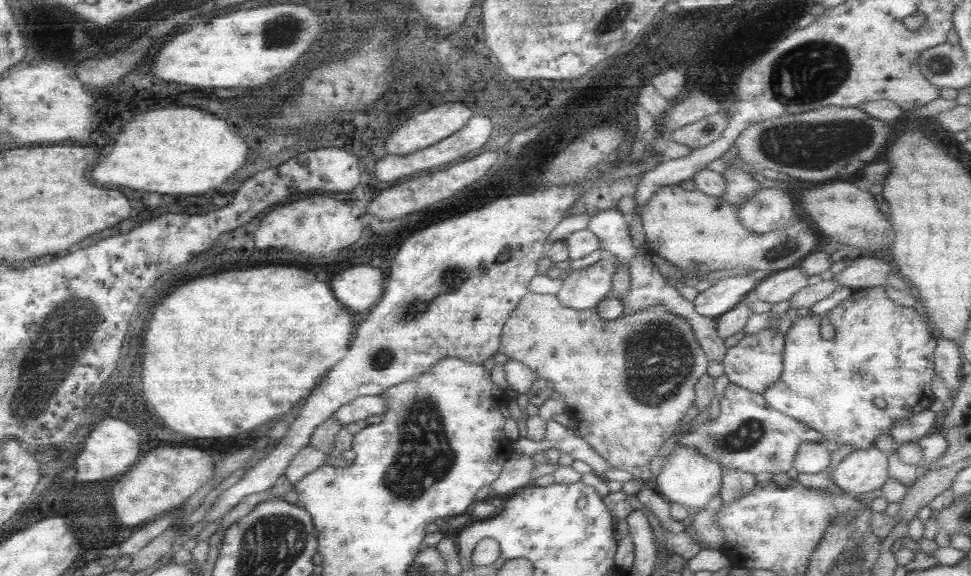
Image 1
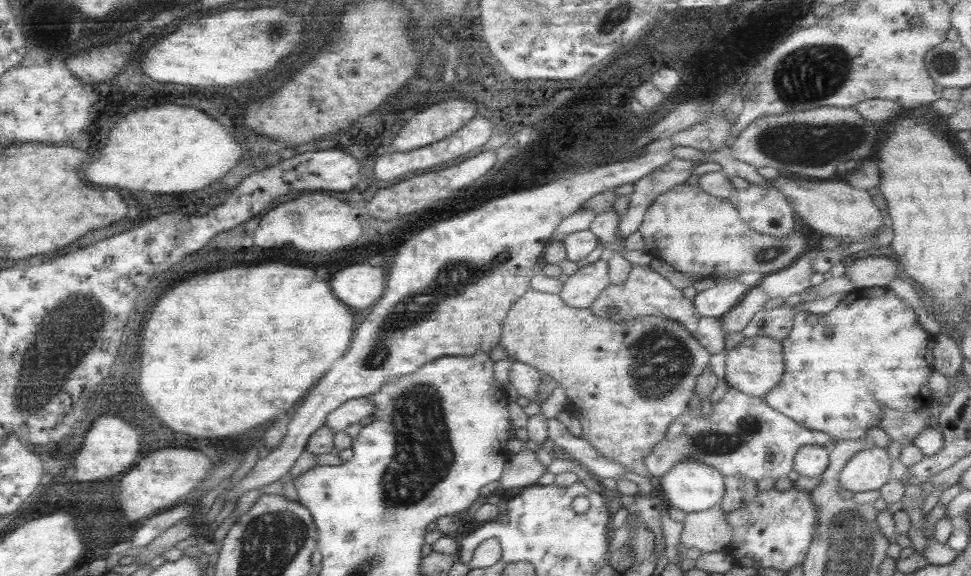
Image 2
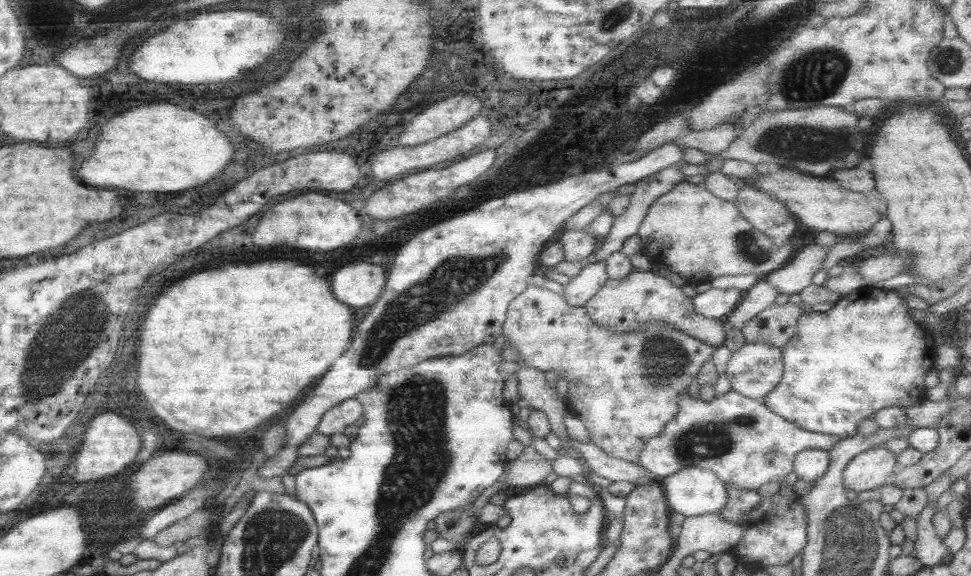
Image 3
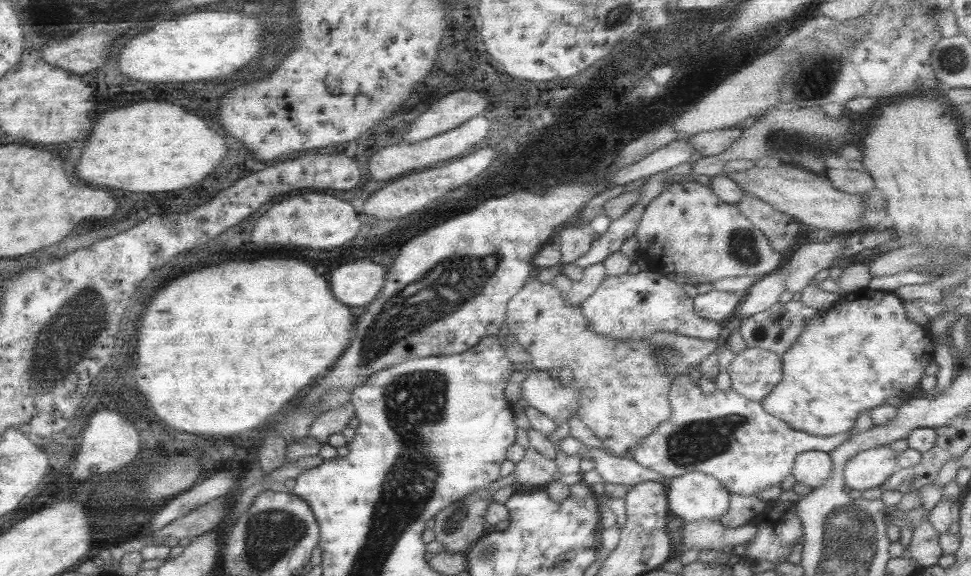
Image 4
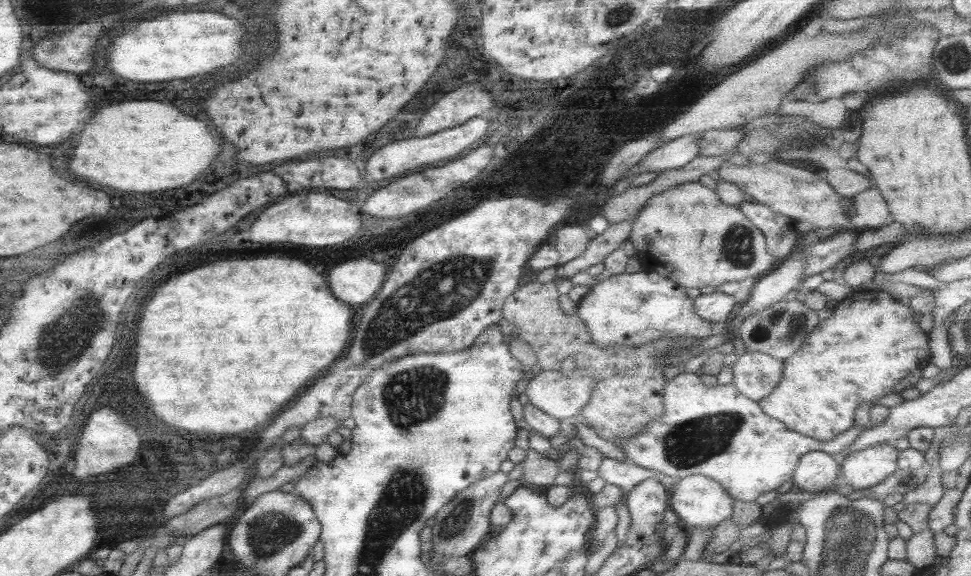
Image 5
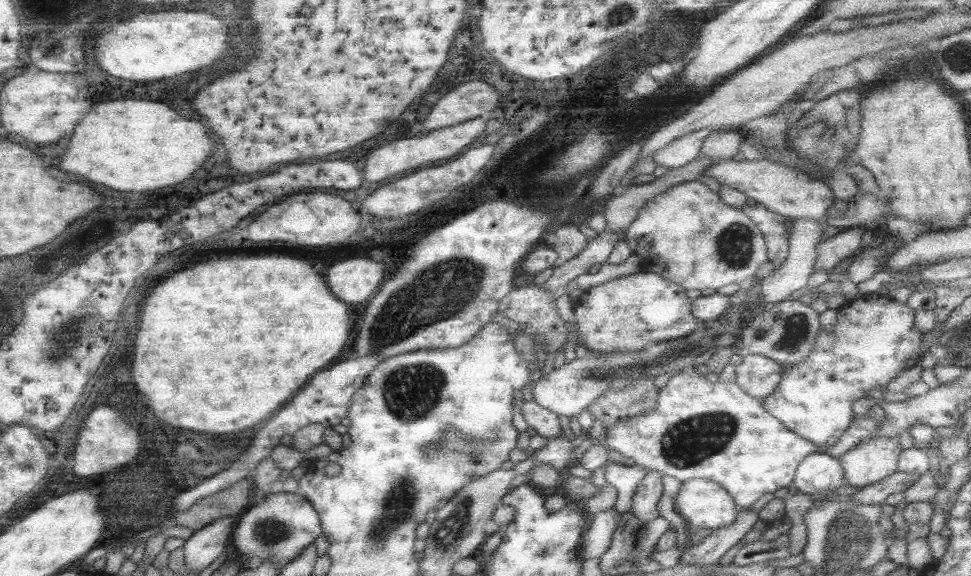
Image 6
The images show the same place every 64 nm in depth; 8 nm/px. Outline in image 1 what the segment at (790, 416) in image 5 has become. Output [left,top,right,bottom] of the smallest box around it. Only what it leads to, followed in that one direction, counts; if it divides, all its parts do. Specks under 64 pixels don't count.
[761,286,936,449]

